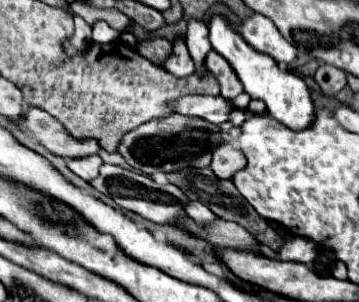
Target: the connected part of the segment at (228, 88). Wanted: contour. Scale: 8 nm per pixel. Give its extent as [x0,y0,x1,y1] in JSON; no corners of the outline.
[206,49,244,98]

